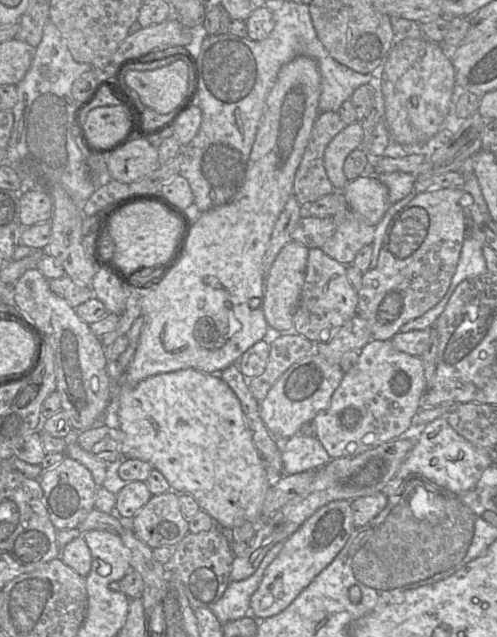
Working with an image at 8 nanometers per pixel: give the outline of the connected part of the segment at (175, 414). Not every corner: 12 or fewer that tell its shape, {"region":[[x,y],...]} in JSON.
{"region":[[186,368],[120,383],[122,458],[222,530],[271,476],[240,400]]}

